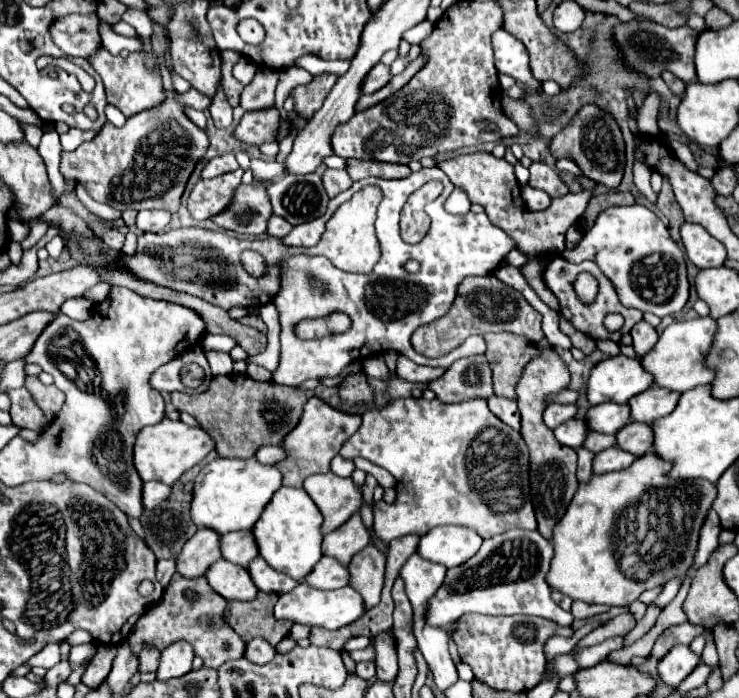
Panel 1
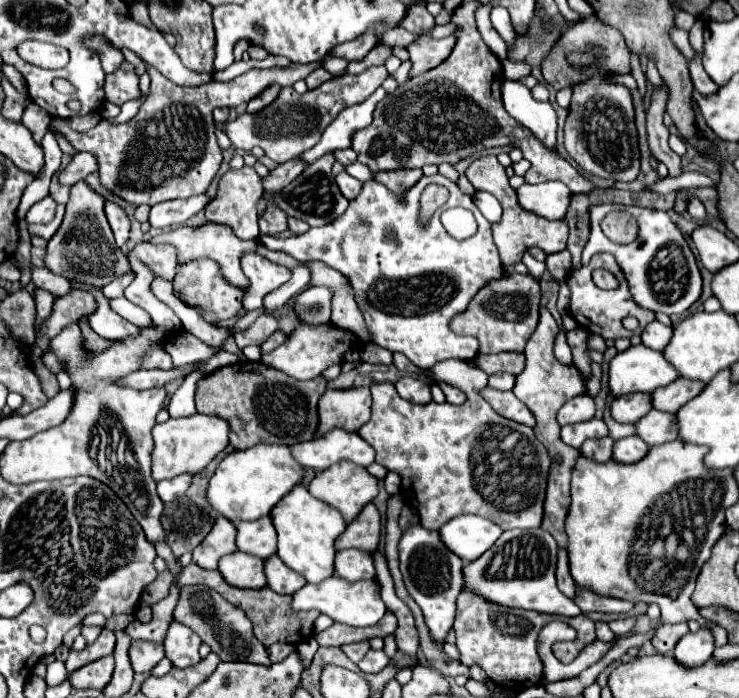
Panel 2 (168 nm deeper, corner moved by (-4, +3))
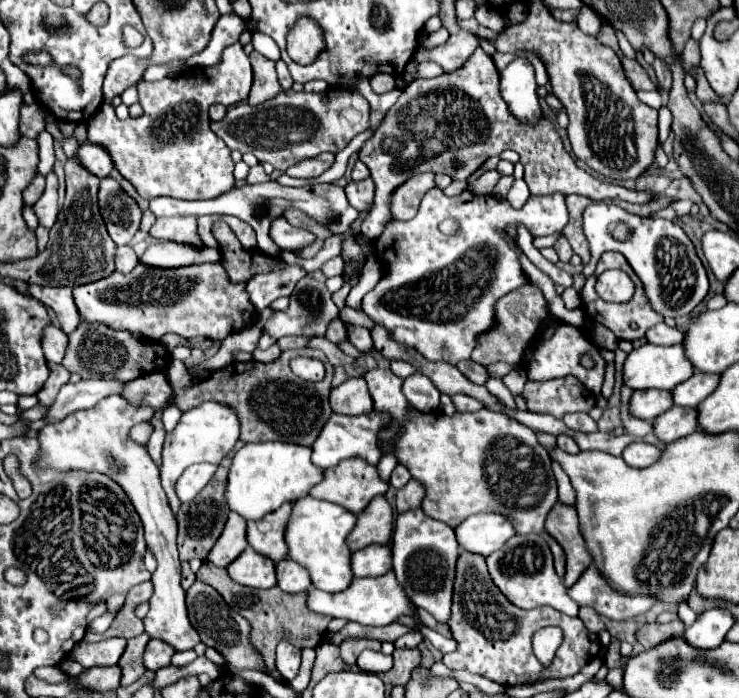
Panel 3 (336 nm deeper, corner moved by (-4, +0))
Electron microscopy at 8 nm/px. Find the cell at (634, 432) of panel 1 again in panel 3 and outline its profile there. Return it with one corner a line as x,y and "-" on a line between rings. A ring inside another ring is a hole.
672,406
668,412
654,420
654,434
662,442
674,442
698,430
696,422
696,408
680,408

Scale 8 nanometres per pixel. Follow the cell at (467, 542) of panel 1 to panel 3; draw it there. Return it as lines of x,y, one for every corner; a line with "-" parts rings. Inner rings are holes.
474,514
456,528
458,542
482,556
502,548
514,534
514,526
502,514

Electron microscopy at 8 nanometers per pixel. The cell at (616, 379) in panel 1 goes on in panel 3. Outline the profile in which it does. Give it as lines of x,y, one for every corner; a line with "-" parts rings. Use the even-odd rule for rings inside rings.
644,344
632,350
624,362
624,384
634,390
672,390
694,374
692,362
684,354
684,344
654,346

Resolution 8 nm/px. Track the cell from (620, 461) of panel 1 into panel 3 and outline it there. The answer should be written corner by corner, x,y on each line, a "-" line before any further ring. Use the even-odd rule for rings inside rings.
634,442
634,444
628,444
622,452
622,458
626,460
626,464
630,464
632,468
648,468
652,466
654,462
658,462
662,450
652,446
652,444
646,444
646,442

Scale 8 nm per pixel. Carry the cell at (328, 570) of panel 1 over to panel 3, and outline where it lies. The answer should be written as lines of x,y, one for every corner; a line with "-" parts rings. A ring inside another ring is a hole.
370,544
352,556
352,572
356,578
382,576
392,570
392,550
388,544

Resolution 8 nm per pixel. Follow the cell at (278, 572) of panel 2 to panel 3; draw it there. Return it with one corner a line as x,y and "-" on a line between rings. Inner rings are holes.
292,558
280,560
276,564
276,576
278,576
278,586
288,594
298,594
312,586
308,570
298,562
294,562

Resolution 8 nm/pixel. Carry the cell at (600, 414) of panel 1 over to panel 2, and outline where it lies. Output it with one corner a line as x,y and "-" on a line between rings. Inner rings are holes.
648,393
622,395
622,397
616,397
610,405
610,413
612,413
612,417
616,417
618,423
636,423
650,409
652,409
652,405
650,405

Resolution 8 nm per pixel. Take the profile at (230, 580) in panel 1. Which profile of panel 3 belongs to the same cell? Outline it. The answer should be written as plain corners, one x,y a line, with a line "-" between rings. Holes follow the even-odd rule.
250,546
226,568
228,574
242,586
272,588
276,586
276,564

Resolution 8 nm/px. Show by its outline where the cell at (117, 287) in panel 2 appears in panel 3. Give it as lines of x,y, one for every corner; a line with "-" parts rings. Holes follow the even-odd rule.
118,246
116,248
116,270
118,272
130,272
136,264
138,264
138,256
134,254
134,250
130,246

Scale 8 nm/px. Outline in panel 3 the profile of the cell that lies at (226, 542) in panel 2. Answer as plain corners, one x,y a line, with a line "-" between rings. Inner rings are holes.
230,512
226,528
222,532
222,536
218,538
218,542
214,544
212,552
208,554
208,560
216,566
226,568
230,562
234,562
244,548
248,546
246,542
246,520
240,518
240,514

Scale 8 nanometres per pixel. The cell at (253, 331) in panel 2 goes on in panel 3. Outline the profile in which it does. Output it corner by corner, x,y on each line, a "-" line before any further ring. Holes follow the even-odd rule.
308,274
296,284
296,290
290,296
290,308
284,312
274,312
274,316
264,324
264,330
274,338
282,338
282,336
290,336
290,334
322,338
326,334
328,322
332,322
336,316
338,316
338,308
332,302
332,294
326,288
326,284
318,282
314,276

